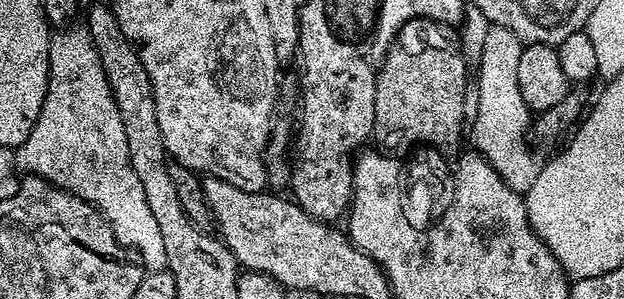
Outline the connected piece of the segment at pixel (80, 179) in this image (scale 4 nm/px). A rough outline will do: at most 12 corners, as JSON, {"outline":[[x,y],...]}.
{"outline":[[88,26],[49,40],[43,109],[16,148],[147,235],[147,196]]}

